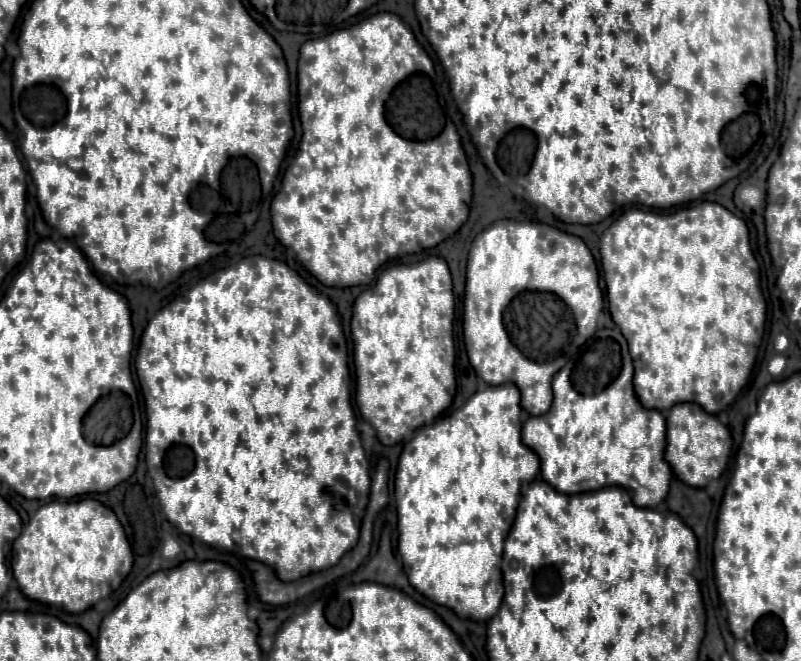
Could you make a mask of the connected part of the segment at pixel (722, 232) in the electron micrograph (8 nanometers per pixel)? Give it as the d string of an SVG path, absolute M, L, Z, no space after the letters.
M707 201L700 202L695 207L679 209L669 215L655 213L655 211L643 211L643 209L629 209L601 237L601 255L603 255L603 269L605 269L605 281L607 281L609 311L611 311L613 321L619 325L625 339L629 341L629 353L631 353L633 365L635 365L635 377L633 377L635 389L637 389L637 379L639 379L639 401L647 409L659 409L659 411L671 409L675 403L693 401L693 403L699 403L707 413L713 413L713 415L723 411L727 405L731 405L741 389L745 387L751 367L755 363L755 357L759 351L759 341L761 341L761 323L763 323L763 313L765 313L765 299L759 289L759 271L757 271L759 265L757 265L757 259L749 245L747 223L743 219L739 219L737 215L733 215L723 205Z

